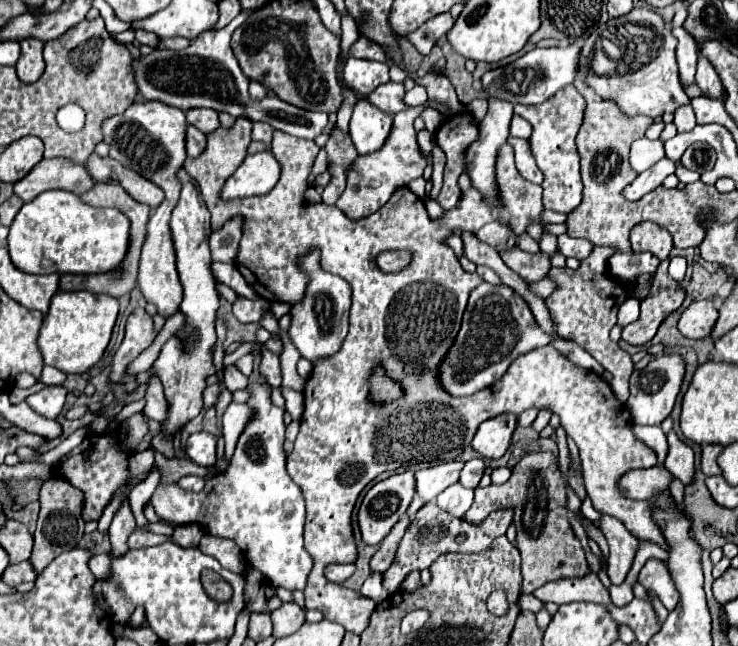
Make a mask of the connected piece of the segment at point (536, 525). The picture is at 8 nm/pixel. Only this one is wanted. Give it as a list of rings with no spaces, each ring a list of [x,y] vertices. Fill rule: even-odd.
[[[552,452],[526,454],[516,466],[510,480],[502,486],[478,488],[466,520],[482,522],[490,512],[500,508],[514,510],[514,526],[518,531],[518,548],[522,556],[522,592],[534,592],[546,582],[558,578],[576,578],[588,574],[588,564],[580,540],[574,536],[568,520],[566,480],[558,468],[558,458]]]

